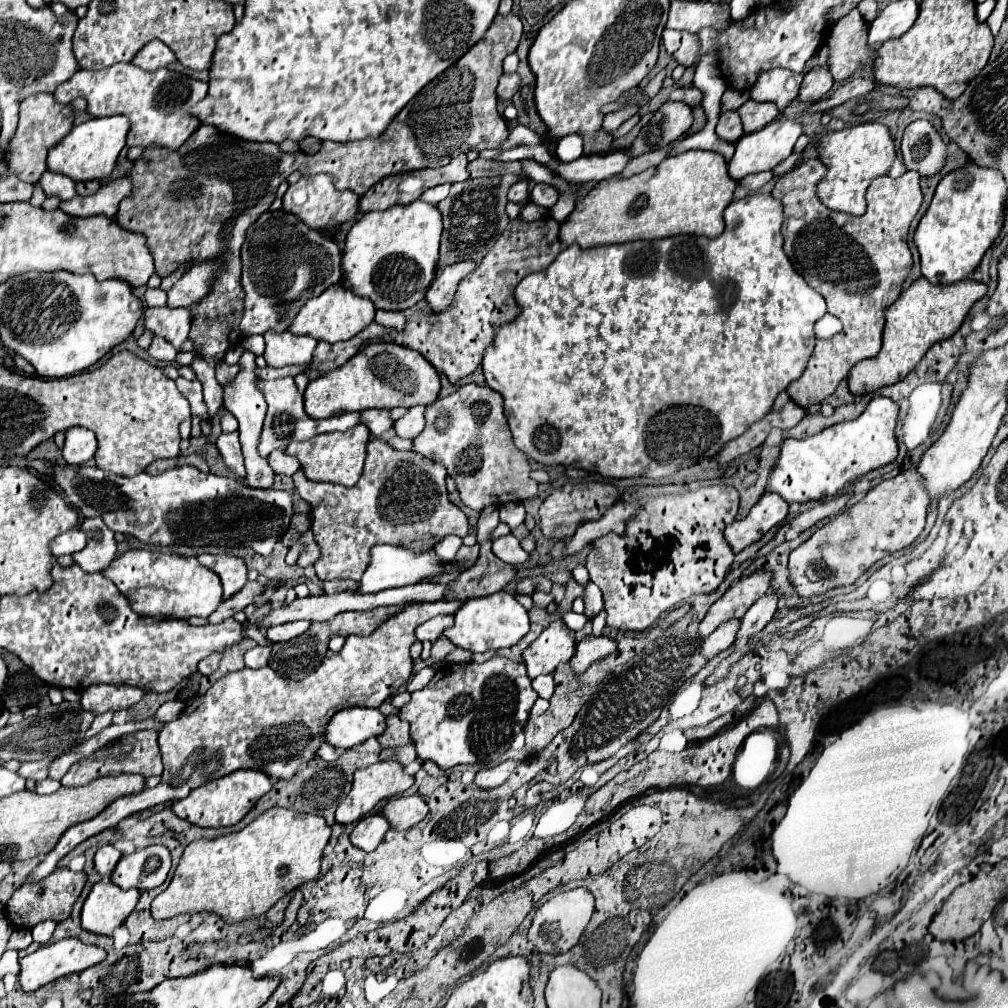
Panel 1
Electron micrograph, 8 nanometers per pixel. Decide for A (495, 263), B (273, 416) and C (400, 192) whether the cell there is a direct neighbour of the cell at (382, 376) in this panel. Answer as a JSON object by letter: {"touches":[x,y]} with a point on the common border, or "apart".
{"A":{"touches":[415,351]},"B":{"touches":[323,418]},"C":"apart"}

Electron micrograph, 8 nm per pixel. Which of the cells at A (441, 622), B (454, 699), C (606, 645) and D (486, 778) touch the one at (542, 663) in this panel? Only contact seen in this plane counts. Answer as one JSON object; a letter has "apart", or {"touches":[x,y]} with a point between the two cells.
{"A":"apart","B":{"touches":[526,669]},"C":{"touches":[574,653]},"D":"apart"}

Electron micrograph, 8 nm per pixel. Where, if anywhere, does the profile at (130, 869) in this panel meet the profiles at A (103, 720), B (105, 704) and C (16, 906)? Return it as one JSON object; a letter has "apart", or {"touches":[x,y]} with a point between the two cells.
{"A":"apart","B":"apart","C":"apart"}

